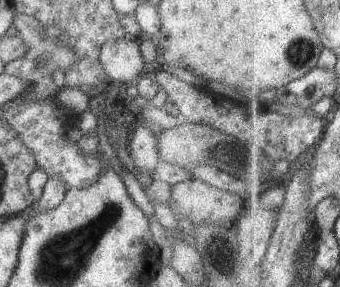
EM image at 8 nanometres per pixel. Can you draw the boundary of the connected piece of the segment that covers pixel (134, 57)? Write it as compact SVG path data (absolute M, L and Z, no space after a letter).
M109 40L100 47L98 57L108 81L132 84L144 66L138 40Z

